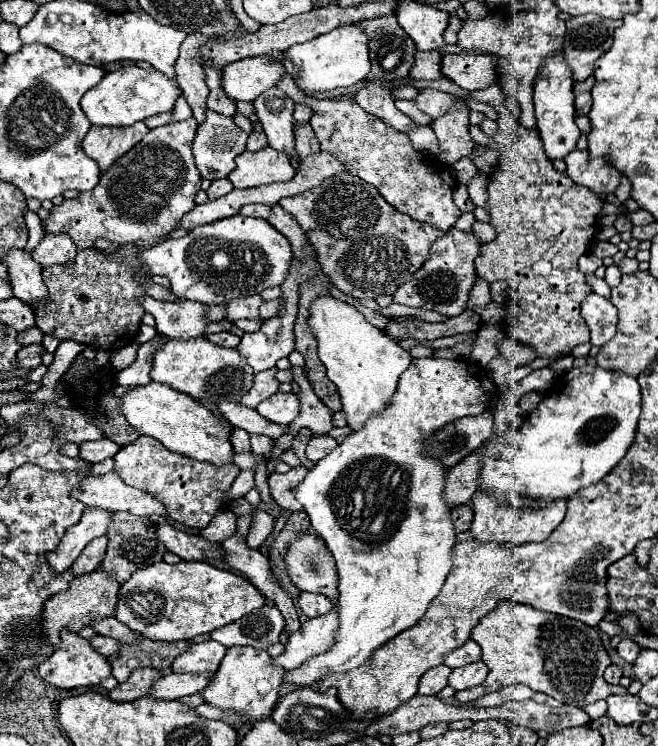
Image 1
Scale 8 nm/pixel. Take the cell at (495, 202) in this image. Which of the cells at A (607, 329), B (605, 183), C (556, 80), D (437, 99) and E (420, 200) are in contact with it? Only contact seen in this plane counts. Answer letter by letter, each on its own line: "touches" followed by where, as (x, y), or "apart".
A: touches (582, 315)
B: touches (581, 184)
C: touches (541, 145)
D: apart
E: apart

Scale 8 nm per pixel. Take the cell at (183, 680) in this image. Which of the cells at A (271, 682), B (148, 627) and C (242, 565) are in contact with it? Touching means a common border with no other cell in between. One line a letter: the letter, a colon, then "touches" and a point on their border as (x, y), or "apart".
A: touches (206, 685)
B: apart
C: apart

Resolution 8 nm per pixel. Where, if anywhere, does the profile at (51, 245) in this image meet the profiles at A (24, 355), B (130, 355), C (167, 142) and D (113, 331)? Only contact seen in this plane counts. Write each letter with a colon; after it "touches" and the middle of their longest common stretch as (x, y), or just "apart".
A: apart
B: apart
C: touches (66, 234)
D: touches (64, 263)

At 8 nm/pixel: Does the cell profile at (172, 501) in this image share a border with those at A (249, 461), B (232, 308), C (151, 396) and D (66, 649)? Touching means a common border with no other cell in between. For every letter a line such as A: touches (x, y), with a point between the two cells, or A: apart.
A: touches (237, 465)
B: apart
C: touches (183, 454)
D: apart

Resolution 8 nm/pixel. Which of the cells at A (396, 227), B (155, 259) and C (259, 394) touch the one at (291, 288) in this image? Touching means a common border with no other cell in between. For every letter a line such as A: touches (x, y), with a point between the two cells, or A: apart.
A: touches (318, 264)
B: touches (288, 272)
C: touches (264, 370)

